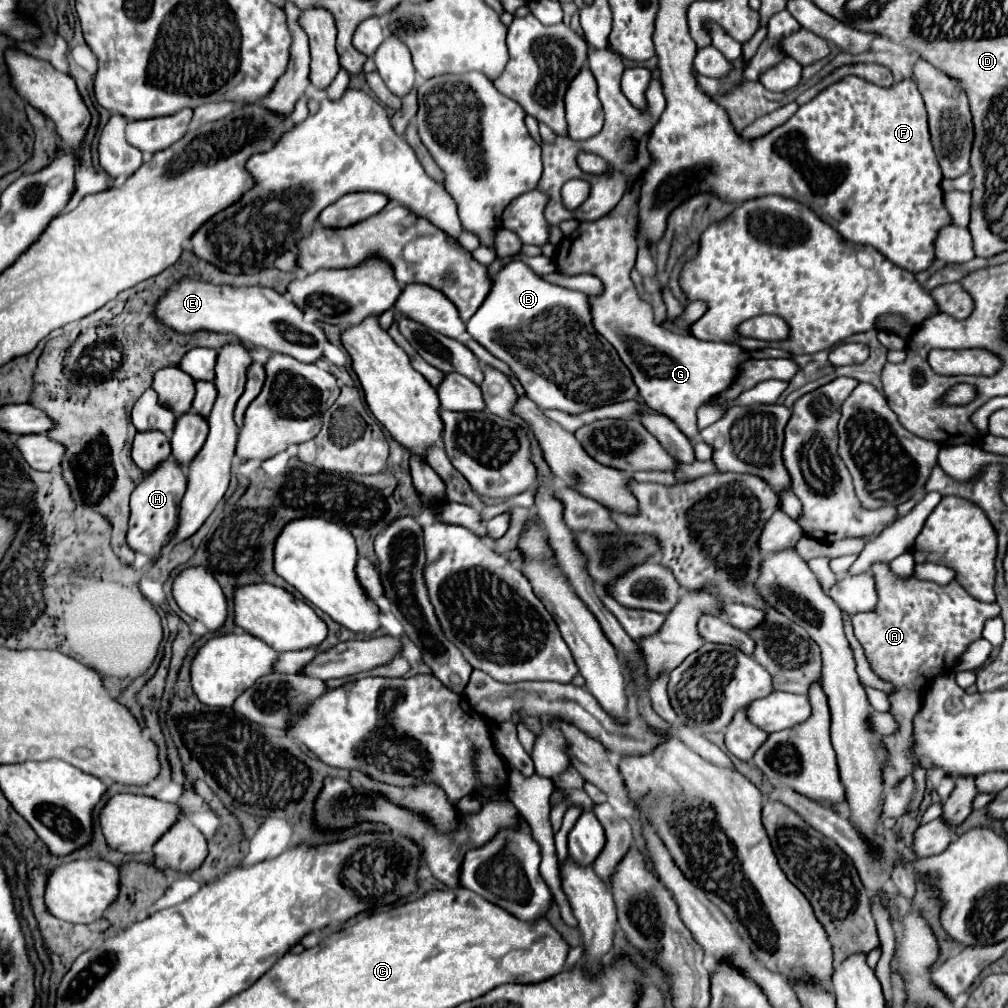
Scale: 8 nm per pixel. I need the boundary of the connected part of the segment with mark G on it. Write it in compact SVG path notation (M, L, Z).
M632 181L622 201L606 217L580 223L578 231L562 241L562 249L556 255L556 265L558 273L562 275L590 273L602 281L602 295L588 297L594 329L602 333L602 337L618 351L620 359L630 369L648 409L656 409L658 413L668 415L688 439L696 439L696 409L732 383L738 373L738 365L750 359L750 353L730 343L710 343L696 337L676 335L654 323L650 303L638 297L638 291L630 279L638 247L638 187L640 181Z

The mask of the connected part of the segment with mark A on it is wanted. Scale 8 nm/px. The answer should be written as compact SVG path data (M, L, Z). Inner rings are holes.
M876 563L872 567L872 571L874 571L874 581L876 581L878 603L868 613L856 613L852 617L852 623L854 623L854 635L862 643L864 655L866 655L872 671L880 679L894 685L894 691L888 693L888 701L890 701L890 713L898 723L898 731L882 737L884 747L888 749L888 761L886 761L886 767L884 767L884 785L886 785L886 789L890 789L902 777L912 773L912 769L914 769L912 753L910 753L912 719L918 713L922 699L924 699L926 691L930 689L932 681L938 675L944 675L944 673L950 673L952 669L956 669L956 665L960 663L960 657L970 647L970 643L978 641L982 637L984 623L988 619L994 619L994 617L1000 615L1000 607L998 607L998 603L982 603L982 601L970 597L956 581L948 583L946 587L940 587L932 581L920 581L916 577L902 581L902 579L896 579L894 573L890 573L886 563Z

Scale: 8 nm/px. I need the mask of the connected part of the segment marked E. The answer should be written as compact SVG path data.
M184 279L156 305L156 317L180 333L198 329L232 333L244 343L250 341L252 345L262 345L302 363L316 363L324 353L324 343L328 343L326 333L316 323L302 321L302 313L296 305L292 305L286 295L268 287L216 287L204 281Z

